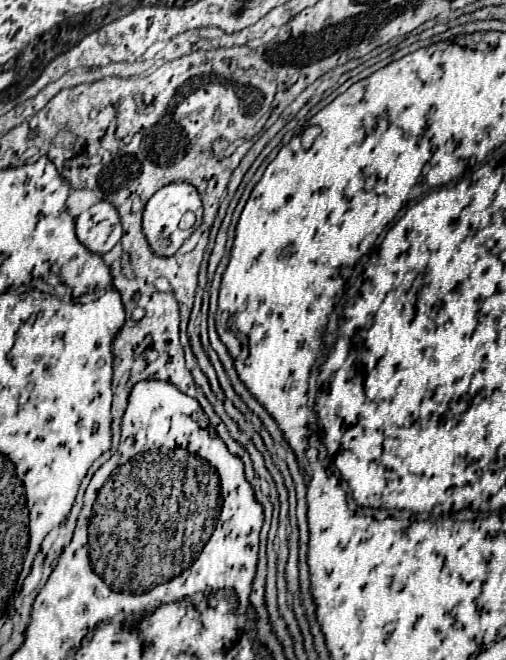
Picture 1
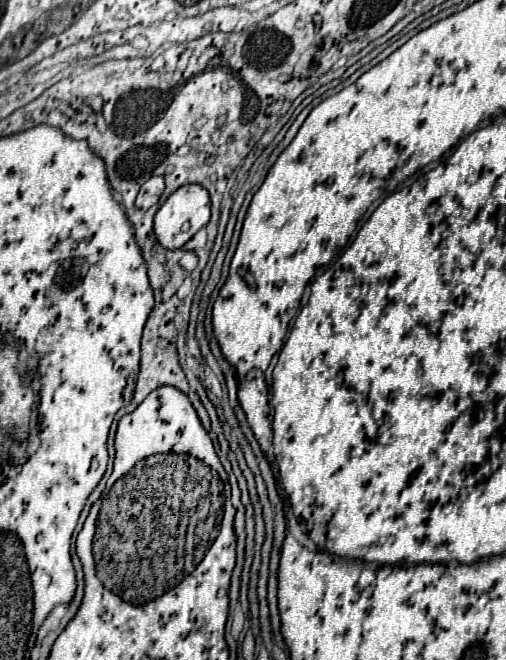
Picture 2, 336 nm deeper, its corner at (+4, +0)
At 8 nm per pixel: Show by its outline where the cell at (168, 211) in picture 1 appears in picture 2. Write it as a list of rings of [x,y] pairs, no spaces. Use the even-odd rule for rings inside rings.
[[[186,184],[186,186],[180,186],[176,192],[172,192],[166,198],[166,202],[160,206],[160,210],[156,212],[156,216],[154,216],[154,234],[166,250],[176,250],[176,248],[182,248],[202,226],[206,226],[208,220],[210,220],[208,190],[202,188],[200,184]],[[184,222],[190,222],[190,232],[180,230]]]

